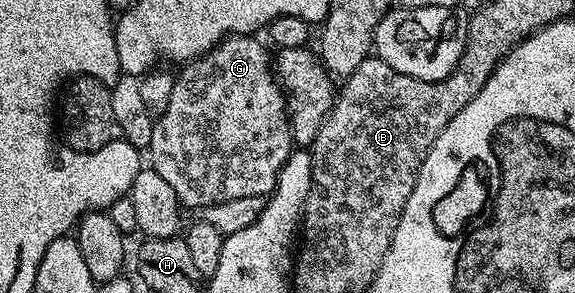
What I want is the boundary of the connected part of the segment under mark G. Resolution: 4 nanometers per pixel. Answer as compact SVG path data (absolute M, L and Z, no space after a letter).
M234 34L226 37L213 50L206 51L202 57L194 58L191 62L181 65L179 67L180 74L178 70L175 75L176 83L174 84L174 92L170 92L170 104L166 104L164 113L154 121L154 132L147 153L152 154L151 169L156 170L158 176L162 176L162 180L166 180L166 184L170 184L170 188L174 188L181 207L188 209L189 206L190 209L200 212L203 211L205 206L222 204L226 200L238 200L242 196L271 195L276 188L280 169L284 167L286 160L292 155L294 143L290 132L290 124L288 123L286 95L274 73L274 66L270 61L269 47L267 45L264 47L258 39L259 37L247 34Z

